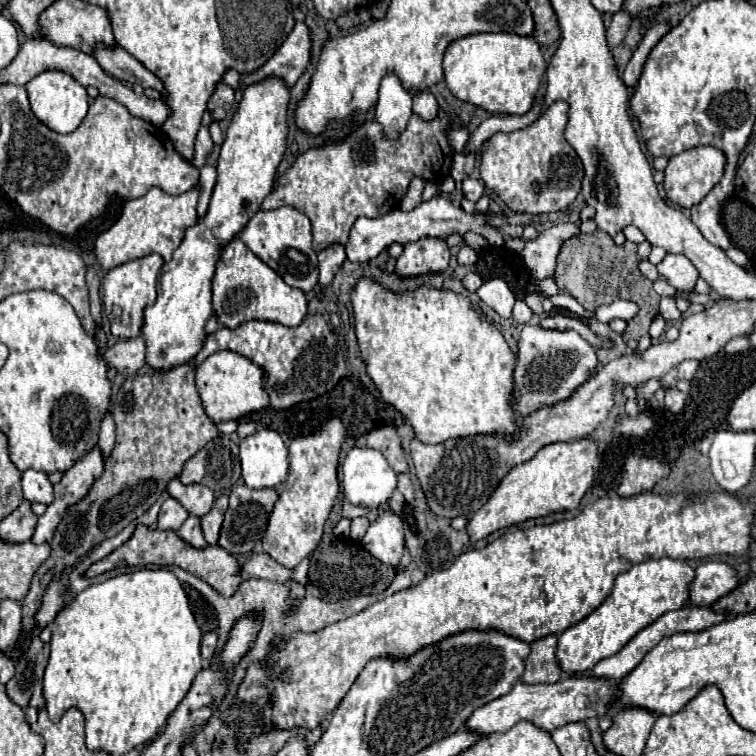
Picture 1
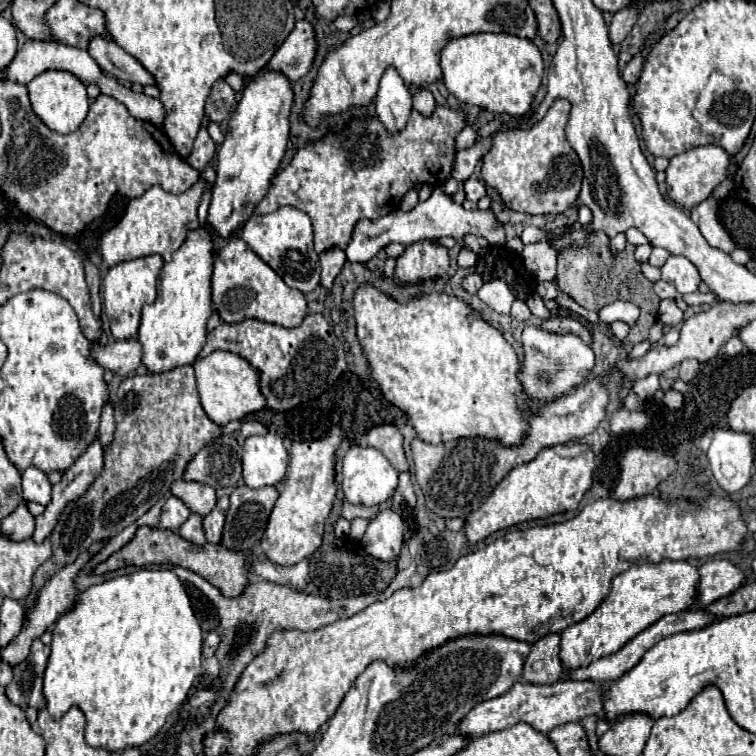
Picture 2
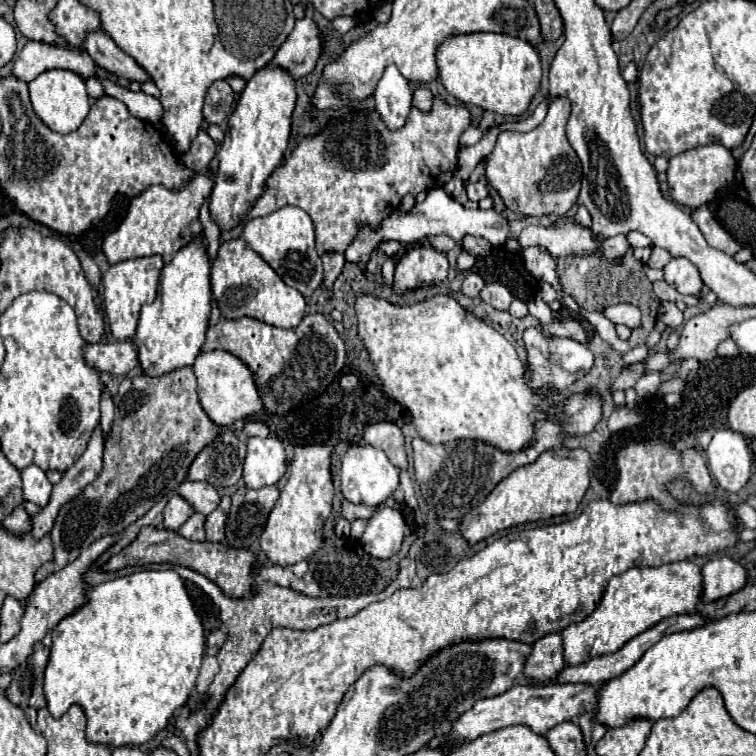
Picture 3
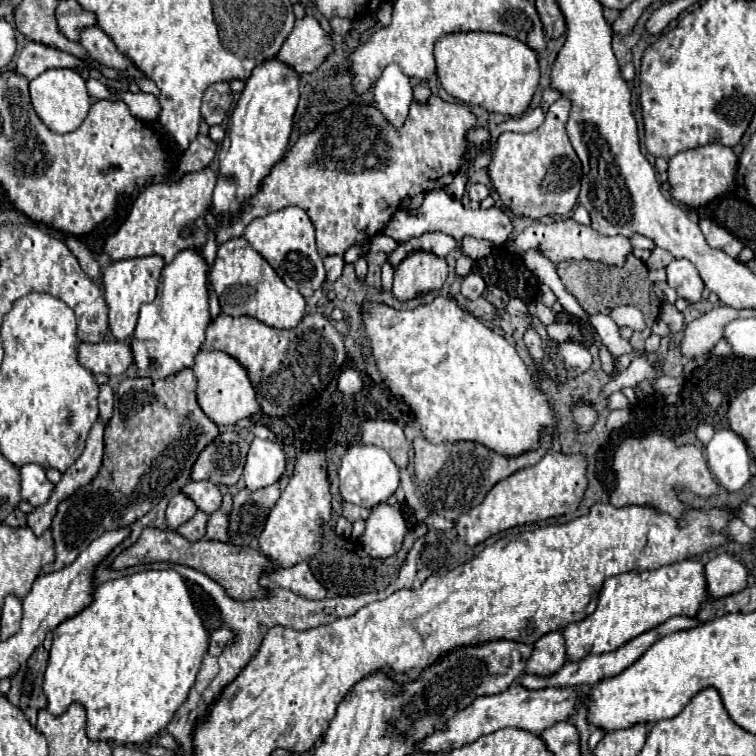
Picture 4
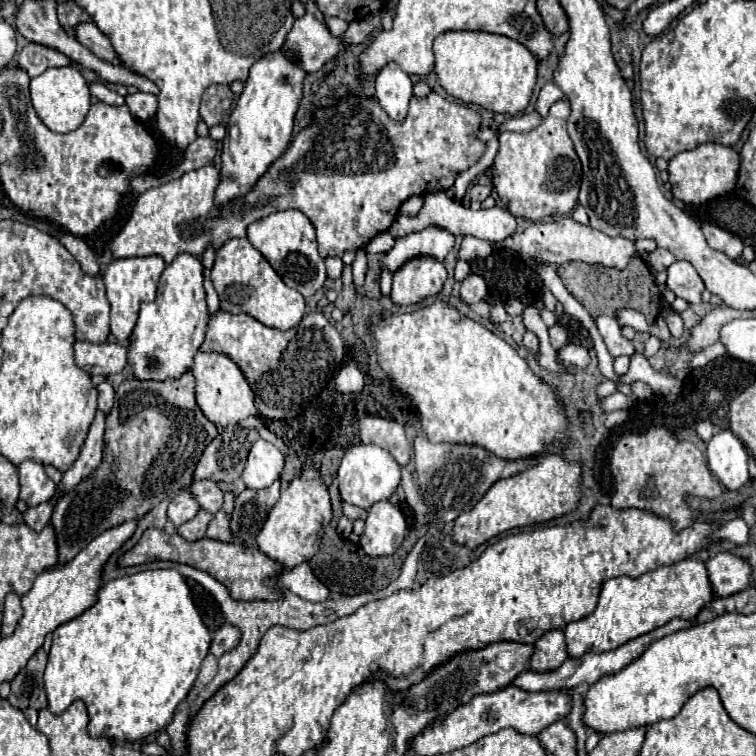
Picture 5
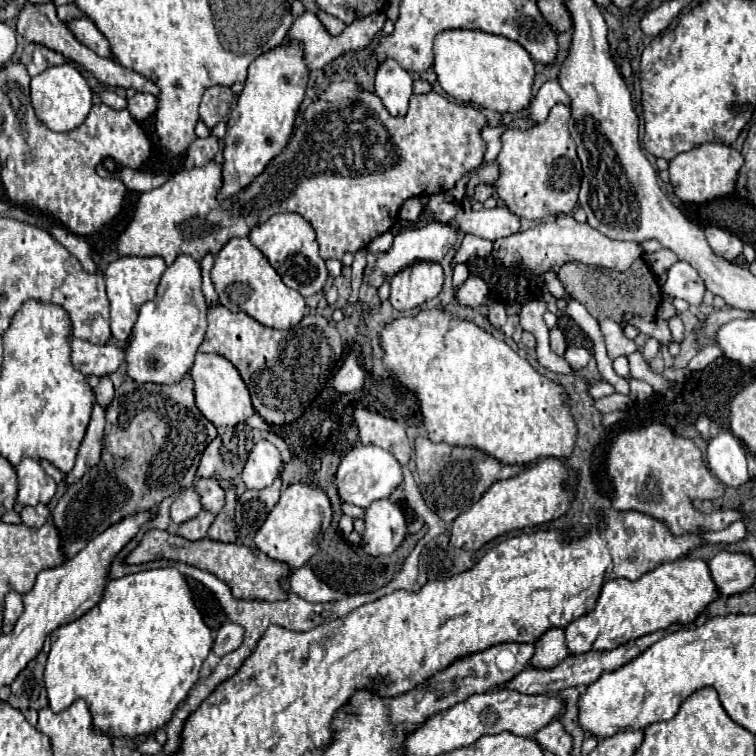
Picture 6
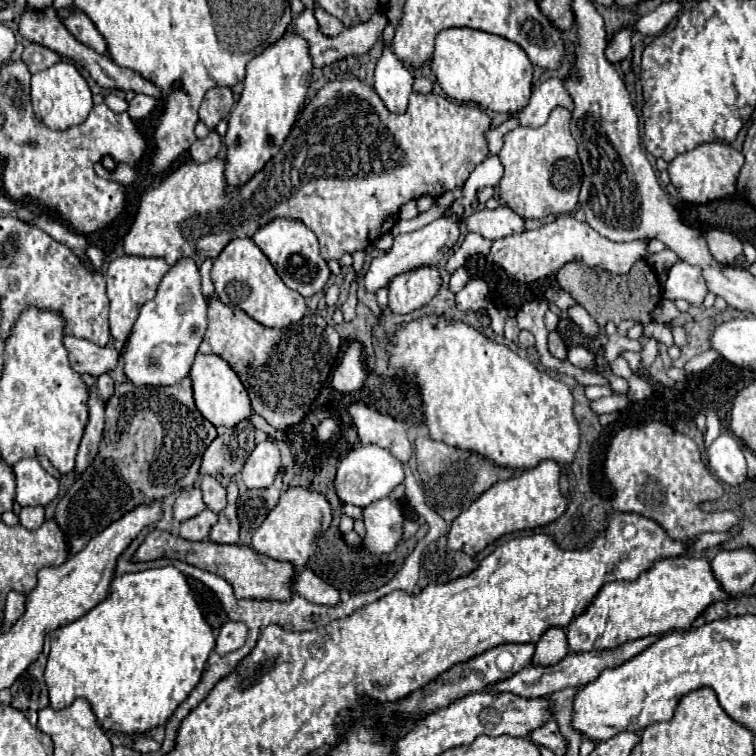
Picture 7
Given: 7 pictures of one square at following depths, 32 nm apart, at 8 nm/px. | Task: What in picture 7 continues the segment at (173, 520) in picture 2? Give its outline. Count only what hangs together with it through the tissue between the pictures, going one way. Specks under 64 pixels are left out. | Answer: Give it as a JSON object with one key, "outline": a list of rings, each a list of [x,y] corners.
{"outline":[[[194,486],[186,488],[186,490],[182,490],[182,494],[174,502],[174,520],[184,522],[188,518],[194,518],[202,510],[206,510],[206,506],[202,502],[202,492]]]}

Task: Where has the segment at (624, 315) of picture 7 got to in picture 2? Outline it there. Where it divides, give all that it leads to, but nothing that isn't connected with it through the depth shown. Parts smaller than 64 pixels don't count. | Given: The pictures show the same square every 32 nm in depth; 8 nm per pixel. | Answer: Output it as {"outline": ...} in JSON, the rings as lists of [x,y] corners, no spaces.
{"outline":[[[592,232],[588,236],[588,244],[584,248],[566,248],[558,256],[558,288],[572,296],[586,310],[598,312],[602,306],[612,304],[616,300],[630,300],[640,308],[640,318],[634,326],[630,326],[630,342],[638,344],[648,336],[650,326],[658,318],[658,302],[660,298],[652,290],[652,282],[642,274],[640,262],[634,258],[634,244],[626,244],[624,252],[612,252],[608,248],[608,236],[604,232]]]}

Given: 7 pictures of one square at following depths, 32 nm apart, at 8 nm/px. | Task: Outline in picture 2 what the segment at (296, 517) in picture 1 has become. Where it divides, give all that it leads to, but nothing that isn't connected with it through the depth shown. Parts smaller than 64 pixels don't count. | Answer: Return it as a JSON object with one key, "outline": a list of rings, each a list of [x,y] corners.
{"outline":[[[332,424],[330,430],[320,438],[300,440],[292,444],[284,490],[268,518],[268,526],[262,536],[262,550],[272,562],[280,566],[294,566],[300,560],[312,556],[312,552],[322,544],[324,522],[336,498],[334,464],[340,442],[342,428],[340,424]]]}

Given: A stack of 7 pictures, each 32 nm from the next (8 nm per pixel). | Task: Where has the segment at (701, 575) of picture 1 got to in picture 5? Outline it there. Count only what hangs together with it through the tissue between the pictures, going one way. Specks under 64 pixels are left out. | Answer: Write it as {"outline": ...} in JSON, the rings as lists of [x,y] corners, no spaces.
{"outline":[[[730,552],[716,554],[706,562],[706,570],[714,596],[732,596],[750,586],[750,566]]]}

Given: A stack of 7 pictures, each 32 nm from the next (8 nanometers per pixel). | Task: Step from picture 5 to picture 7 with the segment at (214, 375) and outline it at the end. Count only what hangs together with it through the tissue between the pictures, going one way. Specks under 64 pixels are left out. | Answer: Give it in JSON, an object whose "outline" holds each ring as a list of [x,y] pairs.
{"outline":[[[198,354],[194,360],[194,366],[190,370],[190,378],[194,384],[196,408],[208,422],[212,422],[214,426],[232,428],[240,420],[250,418],[252,406],[250,406],[248,392],[246,392],[244,384],[240,382],[240,378],[236,376],[236,372],[232,370],[232,366],[224,358],[216,356],[216,354]]]}

